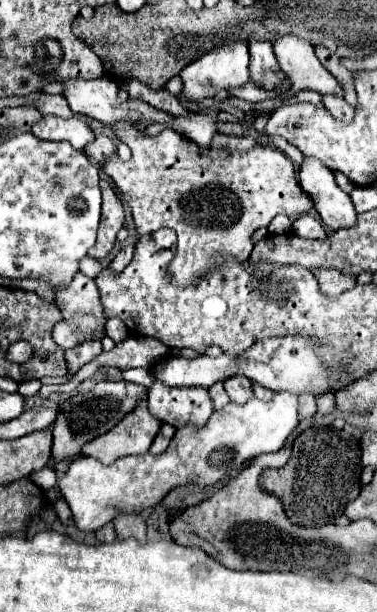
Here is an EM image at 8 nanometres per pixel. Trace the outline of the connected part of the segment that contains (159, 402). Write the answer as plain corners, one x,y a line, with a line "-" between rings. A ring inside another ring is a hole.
153,381
147,401
151,415
173,427
189,423
203,427
213,413
213,401
205,387
167,387
161,381

